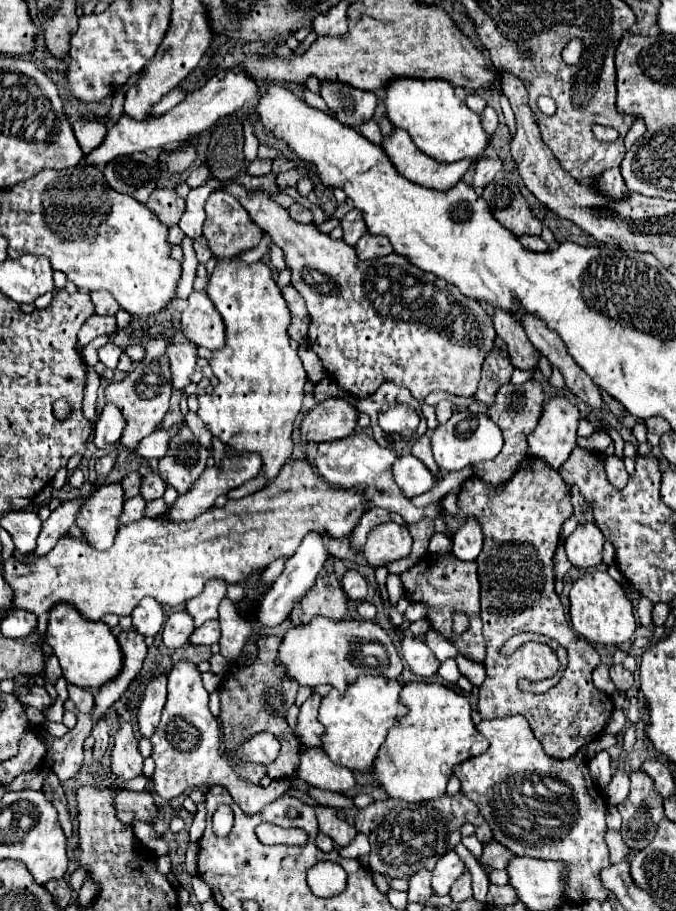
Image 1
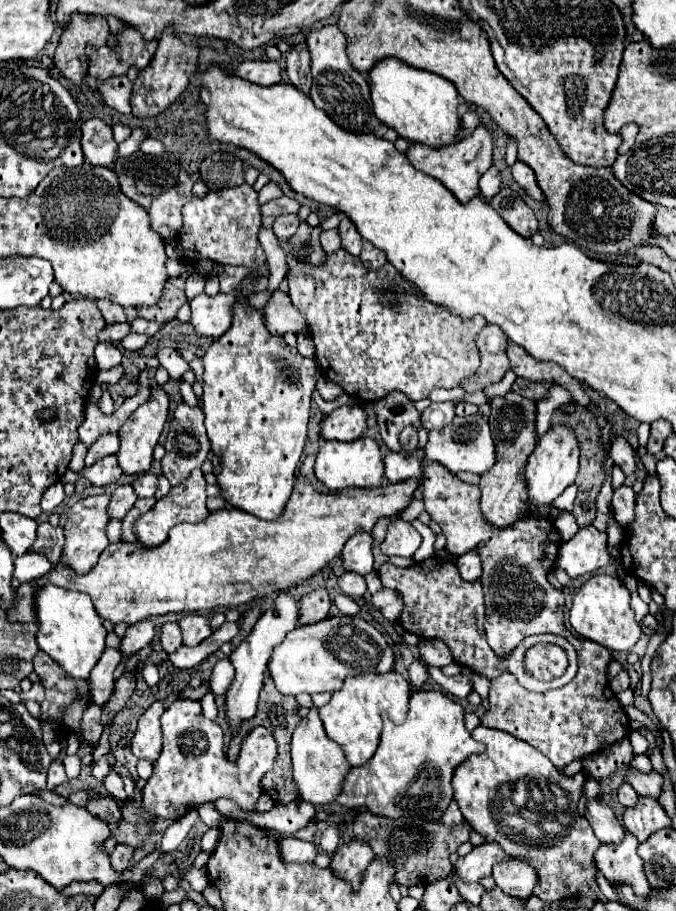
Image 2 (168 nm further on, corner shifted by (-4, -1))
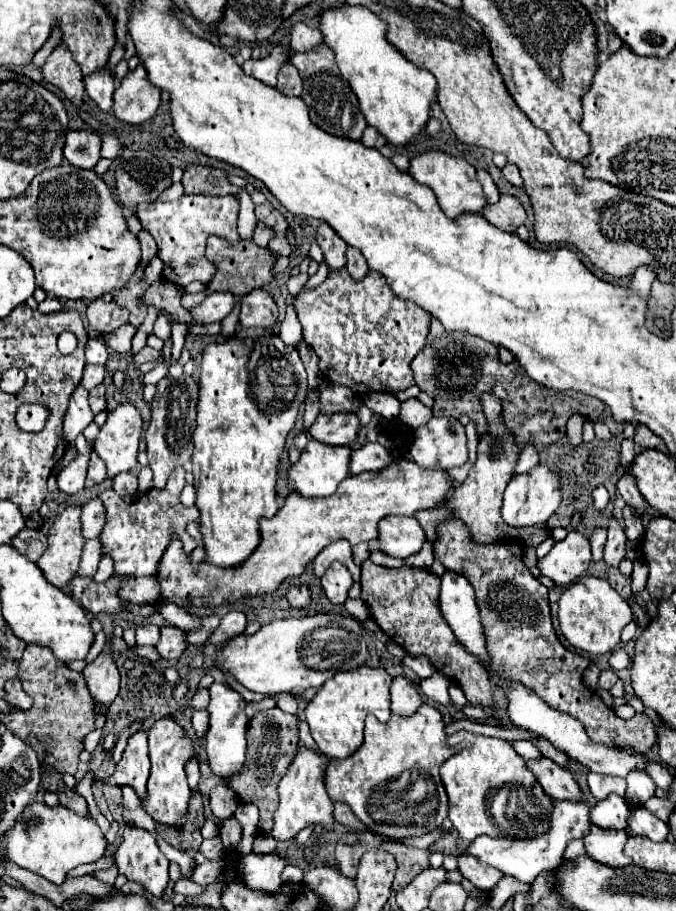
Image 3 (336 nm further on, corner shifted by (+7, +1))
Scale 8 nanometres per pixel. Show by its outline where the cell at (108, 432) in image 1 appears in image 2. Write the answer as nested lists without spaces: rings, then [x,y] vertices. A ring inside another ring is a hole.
[[[105,434],[101,436],[97,442],[93,442],[89,446],[89,452],[87,452],[87,458],[85,458],[85,468],[93,466],[97,460],[109,456],[109,454],[117,454],[119,450],[119,438],[117,434]]]

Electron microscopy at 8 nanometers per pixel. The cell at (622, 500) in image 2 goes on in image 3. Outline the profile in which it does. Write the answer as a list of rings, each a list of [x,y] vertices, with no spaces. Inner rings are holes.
[[[612,516],[608,520],[608,542],[604,548],[604,562],[608,566],[618,566],[622,562],[622,558],[626,556],[626,542],[628,542],[628,538],[624,534],[624,528]]]

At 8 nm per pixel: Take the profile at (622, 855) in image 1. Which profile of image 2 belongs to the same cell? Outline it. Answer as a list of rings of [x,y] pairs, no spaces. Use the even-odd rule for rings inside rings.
[[[595,798],[595,800],[587,802],[585,818],[589,820],[595,836],[601,842],[613,842],[613,844],[617,844],[619,840],[623,840],[625,830],[621,828],[621,824],[615,818],[613,810],[603,802],[603,798]]]

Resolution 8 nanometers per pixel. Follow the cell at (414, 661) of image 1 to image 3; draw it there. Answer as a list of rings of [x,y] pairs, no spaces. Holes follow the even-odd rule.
[[[396,676],[390,686],[392,694],[392,712],[400,716],[408,716],[418,710],[422,704],[422,698],[416,690],[416,686],[406,678],[406,676]]]

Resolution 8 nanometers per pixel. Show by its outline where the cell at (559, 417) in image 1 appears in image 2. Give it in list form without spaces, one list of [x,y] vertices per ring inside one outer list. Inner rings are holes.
[[[553,426],[545,436],[539,438],[525,468],[529,502],[537,506],[551,504],[567,486],[575,482],[577,472],[579,472],[579,446],[573,430],[565,426]]]

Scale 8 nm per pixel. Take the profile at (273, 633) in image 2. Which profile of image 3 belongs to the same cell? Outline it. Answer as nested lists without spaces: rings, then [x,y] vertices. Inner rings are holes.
[[[214,682],[210,686],[208,714],[210,714],[210,726],[208,726],[208,734],[206,734],[208,762],[210,762],[210,768],[214,774],[228,780],[232,774],[236,774],[242,768],[242,764],[246,760],[246,738],[244,738],[246,726],[248,726],[246,700],[228,684]]]

